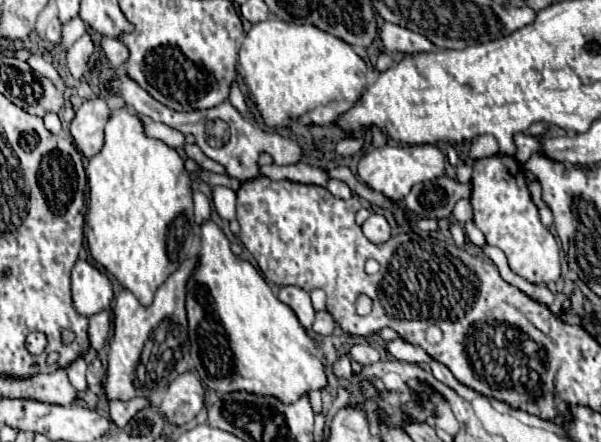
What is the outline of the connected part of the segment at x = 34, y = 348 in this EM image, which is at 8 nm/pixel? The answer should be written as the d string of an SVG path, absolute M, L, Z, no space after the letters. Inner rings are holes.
M37 332L34 335L28 335L26 339L26 348L32 355L43 353L47 346L47 338L44 334Z

